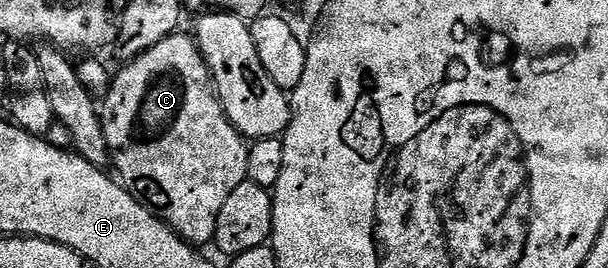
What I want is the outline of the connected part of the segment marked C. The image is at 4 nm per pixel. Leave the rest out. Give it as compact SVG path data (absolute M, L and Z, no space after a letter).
M175 32L168 35L164 40L160 40L160 44L148 48L148 52L144 52L139 58L129 59L123 65L126 67L119 74L117 72L113 75L110 91L100 106L102 131L104 132L104 138L108 140L113 169L116 168L122 173L120 181L130 191L130 195L137 198L142 205L147 206L160 221L167 222L191 246L206 248L202 246L207 245L209 247L213 243L216 220L220 220L220 208L224 208L228 196L232 196L232 192L236 192L236 188L240 188L240 184L247 181L246 173L248 172L250 146L247 139L243 138L241 132L228 120L228 116L222 107L222 101L218 99L218 92L215 90L210 77L210 67L206 65L204 56L198 50L197 41L189 33L186 33L187 35L182 33Z

